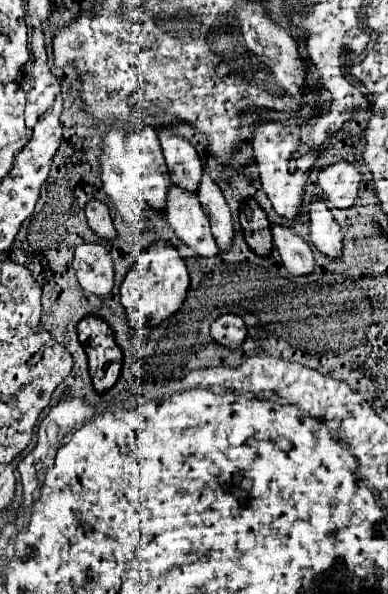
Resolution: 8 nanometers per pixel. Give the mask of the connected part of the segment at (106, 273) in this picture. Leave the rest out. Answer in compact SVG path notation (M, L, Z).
M84 242L76 246L72 262L78 282L86 292L106 296L114 286L112 256L106 246L98 242Z

